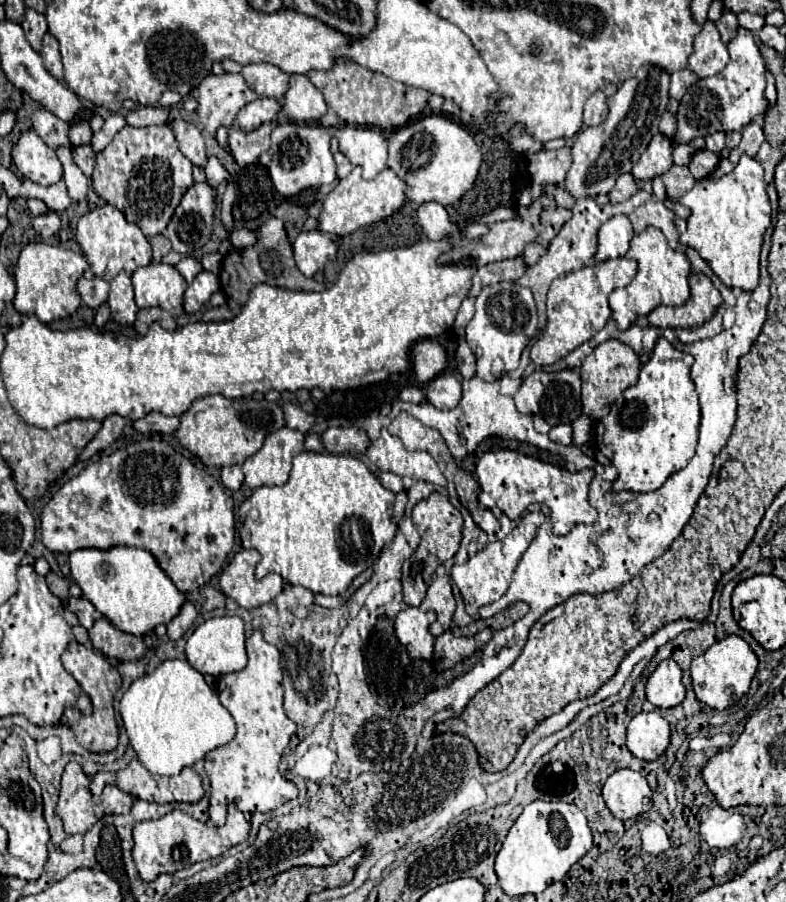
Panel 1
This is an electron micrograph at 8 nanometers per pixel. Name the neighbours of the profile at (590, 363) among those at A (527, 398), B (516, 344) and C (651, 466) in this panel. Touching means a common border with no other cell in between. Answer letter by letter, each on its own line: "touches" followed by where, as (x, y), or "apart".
A: touches (581, 390)
B: apart
C: touches (633, 384)

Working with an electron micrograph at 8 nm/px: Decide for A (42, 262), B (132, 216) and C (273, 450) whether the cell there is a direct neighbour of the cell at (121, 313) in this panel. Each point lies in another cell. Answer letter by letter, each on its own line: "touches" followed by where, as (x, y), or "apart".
A: apart
B: apart
C: apart

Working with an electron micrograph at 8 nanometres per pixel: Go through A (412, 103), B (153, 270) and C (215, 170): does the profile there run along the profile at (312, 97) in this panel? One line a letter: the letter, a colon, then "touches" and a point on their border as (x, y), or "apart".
A: touches (318, 90)
B: apart
C: apart

